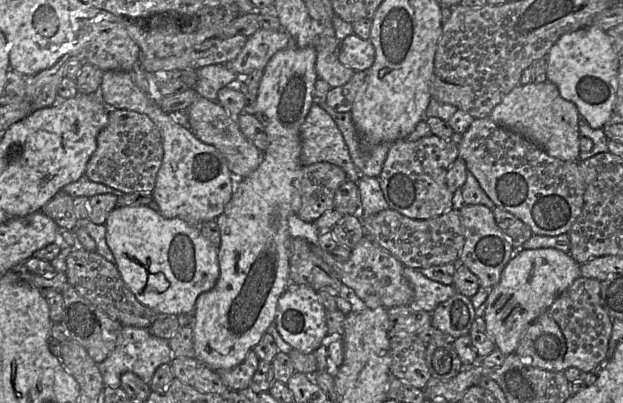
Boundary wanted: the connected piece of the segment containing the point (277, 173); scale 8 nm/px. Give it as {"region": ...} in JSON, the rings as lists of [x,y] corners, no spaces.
{"region":[[[290,45],[276,52],[263,69],[256,94],[256,114],[264,125],[269,145],[263,152],[263,160],[249,176],[238,181],[223,214],[215,221],[220,229],[218,248],[220,275],[216,285],[200,294],[196,300],[193,323],[195,358],[209,369],[218,372],[239,365],[267,333],[275,321],[277,303],[289,286],[290,241],[289,216],[301,208],[301,139],[300,130],[314,102],[314,85],[318,79],[316,49],[313,46]]]}

